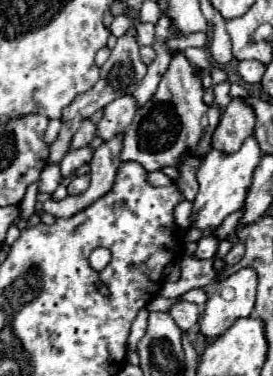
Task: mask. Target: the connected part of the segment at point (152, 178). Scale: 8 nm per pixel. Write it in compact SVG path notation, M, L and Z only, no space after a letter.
M151 171L151 173L147 173L147 183L151 187L163 187L163 185L169 185L171 183L171 177L167 177L161 171Z

